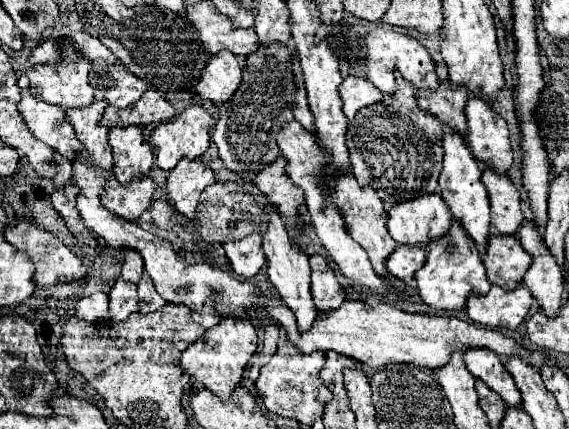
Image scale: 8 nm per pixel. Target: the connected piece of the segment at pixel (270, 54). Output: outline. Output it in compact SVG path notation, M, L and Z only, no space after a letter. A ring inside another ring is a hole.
M261 44L261 48L249 56L245 56L245 66L243 66L243 80L241 86L235 90L235 94L217 106L219 110L219 120L213 130L213 142L219 148L219 158L223 164L235 172L249 188L253 186L253 178L257 172L273 164L279 156L279 146L277 146L277 132L283 128L283 124L293 120L293 98L297 96L297 84L295 84L295 74L293 74L293 52L285 44Z

